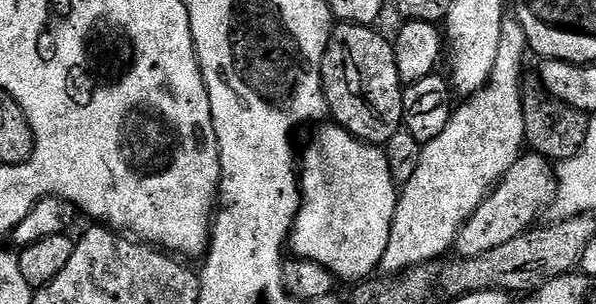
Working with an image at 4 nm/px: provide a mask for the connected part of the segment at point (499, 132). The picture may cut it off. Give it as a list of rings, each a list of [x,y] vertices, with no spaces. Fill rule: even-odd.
[[[515,17],[505,18],[499,33],[499,53],[495,57],[491,77],[473,95],[454,106],[451,121],[447,121],[447,129],[443,129],[439,137],[422,146],[419,169],[415,169],[411,181],[407,181],[400,188],[391,225],[391,237],[387,237],[387,253],[383,253],[381,258],[382,272],[404,273],[410,267],[420,267],[440,260],[440,255],[456,244],[457,234],[475,213],[475,209],[479,209],[479,205],[496,187],[497,182],[521,157],[526,144],[521,66],[525,63],[525,55],[529,54],[529,42],[527,33],[523,33],[523,25],[519,25]]]

